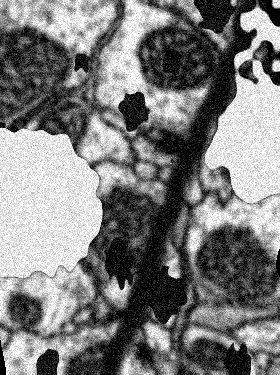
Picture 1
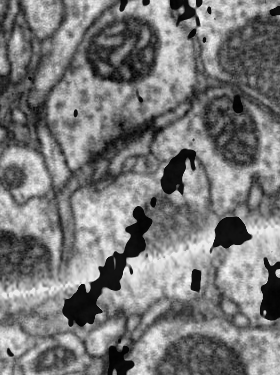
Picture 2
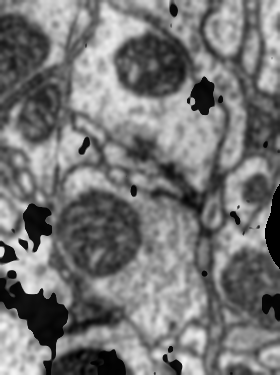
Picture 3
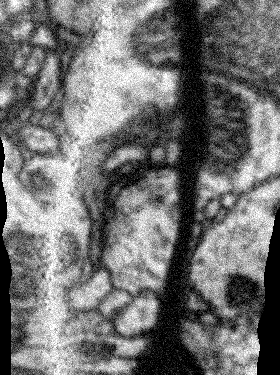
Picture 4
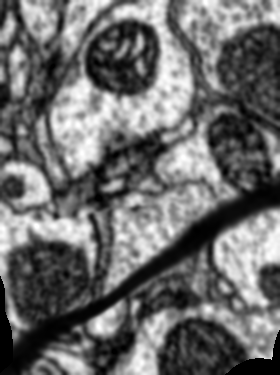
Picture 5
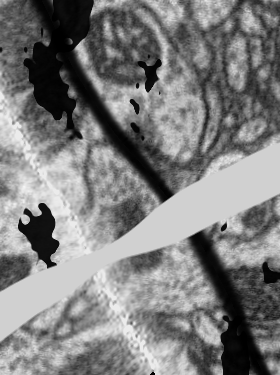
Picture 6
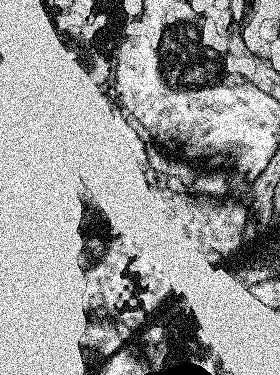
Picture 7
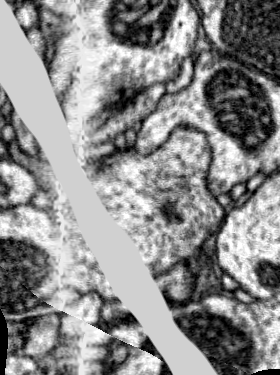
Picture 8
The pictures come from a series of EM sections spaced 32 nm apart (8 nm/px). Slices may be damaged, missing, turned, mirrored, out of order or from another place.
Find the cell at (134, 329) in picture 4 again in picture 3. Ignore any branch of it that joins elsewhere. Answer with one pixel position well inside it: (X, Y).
(188, 365)

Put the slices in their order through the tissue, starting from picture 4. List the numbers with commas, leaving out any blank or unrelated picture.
4, 8, 6, 5, 2, 7, 1, 3

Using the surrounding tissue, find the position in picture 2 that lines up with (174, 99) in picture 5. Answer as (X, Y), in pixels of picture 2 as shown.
(172, 85)

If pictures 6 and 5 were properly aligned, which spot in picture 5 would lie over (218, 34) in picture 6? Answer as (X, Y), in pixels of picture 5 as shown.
(34, 47)

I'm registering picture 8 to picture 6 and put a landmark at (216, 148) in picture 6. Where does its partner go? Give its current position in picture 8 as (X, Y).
(19, 157)

